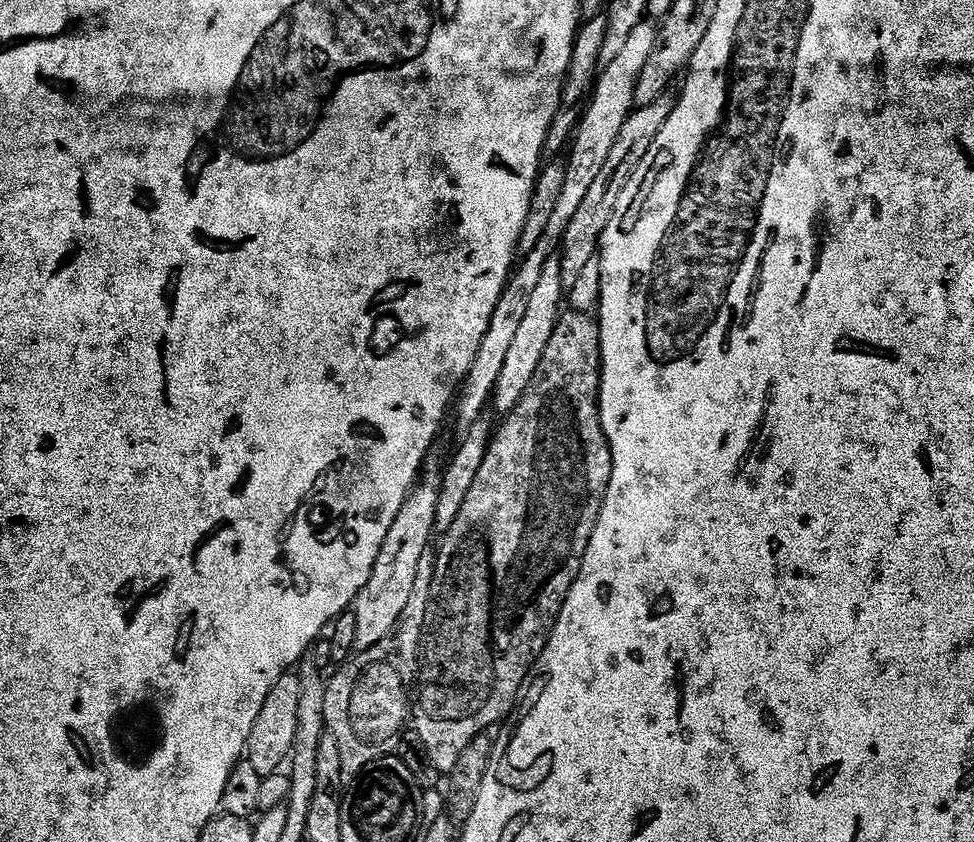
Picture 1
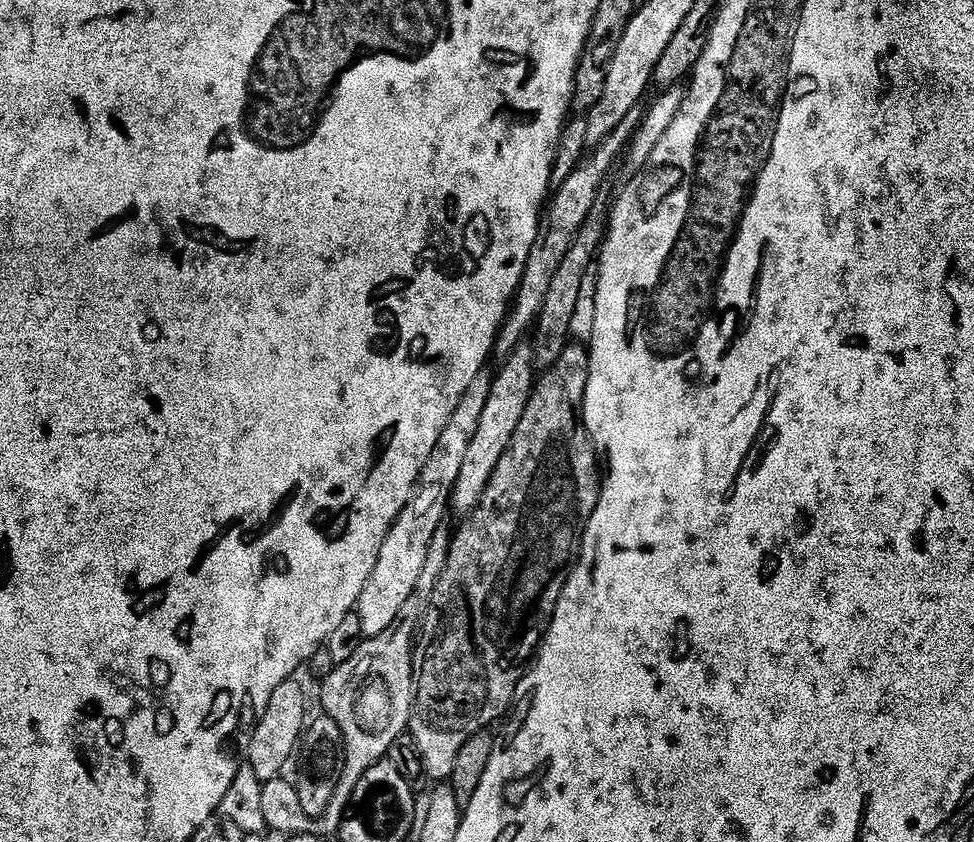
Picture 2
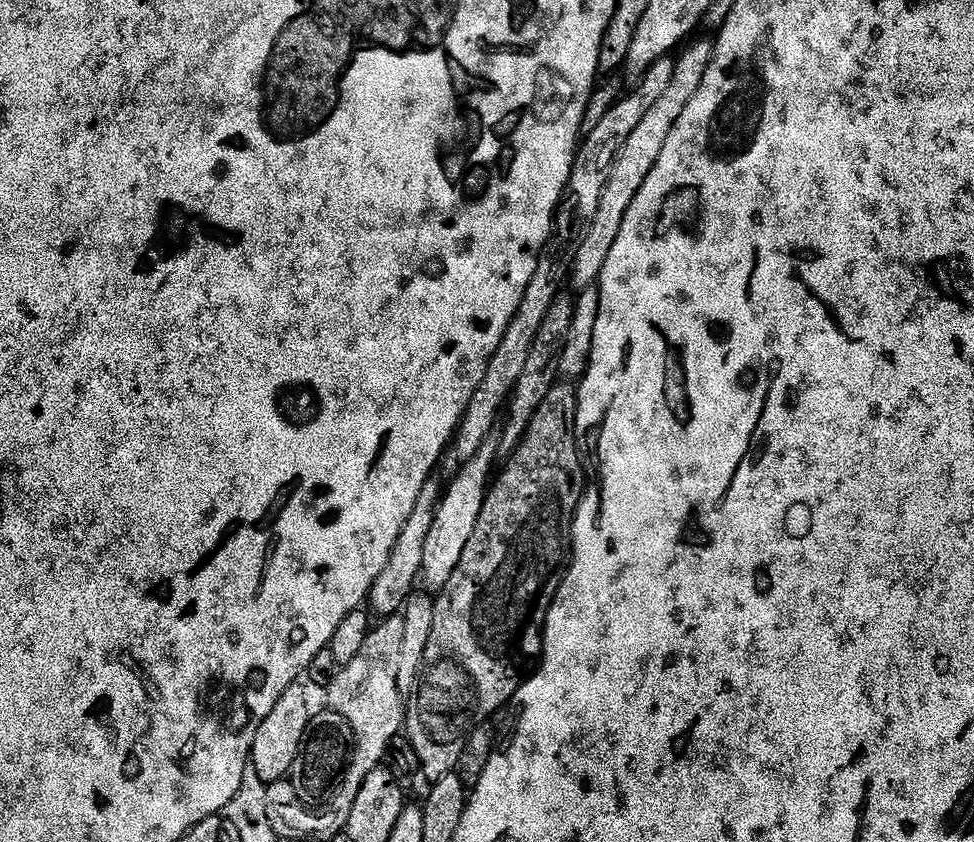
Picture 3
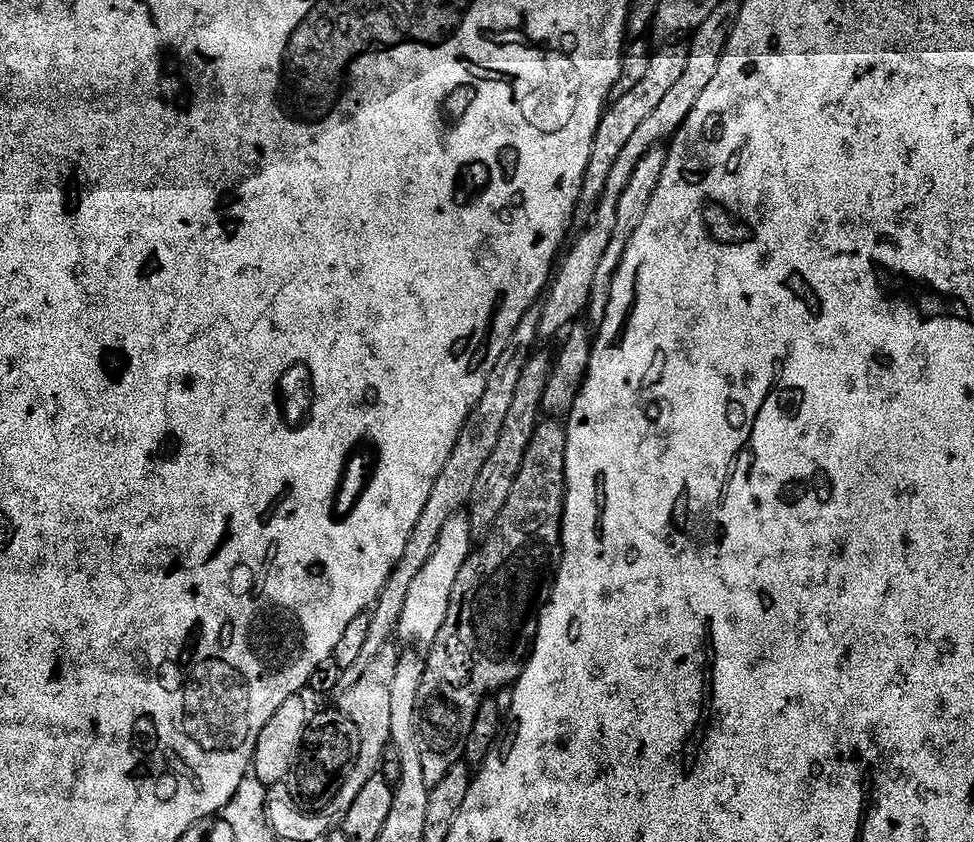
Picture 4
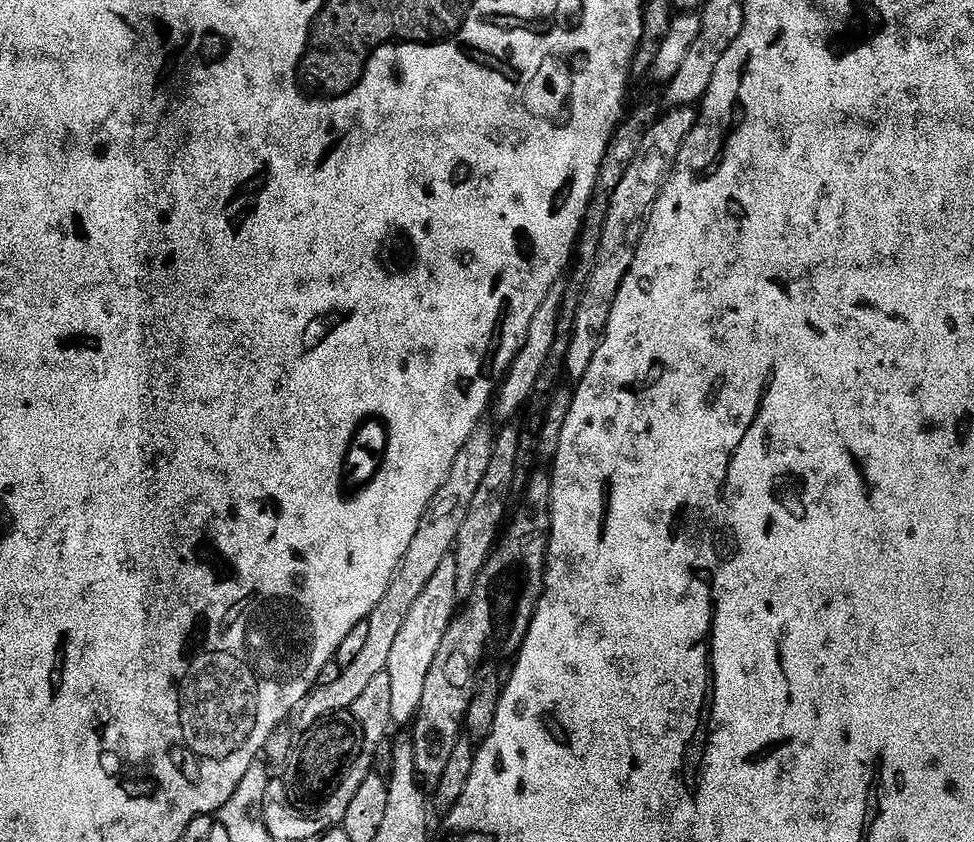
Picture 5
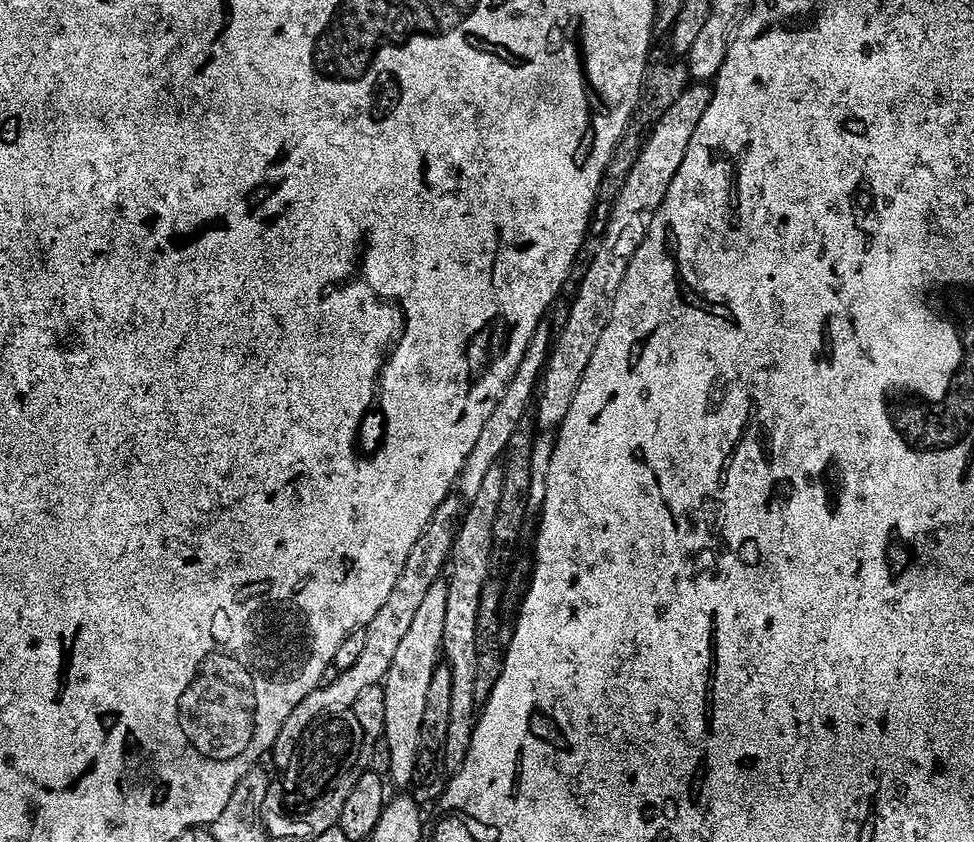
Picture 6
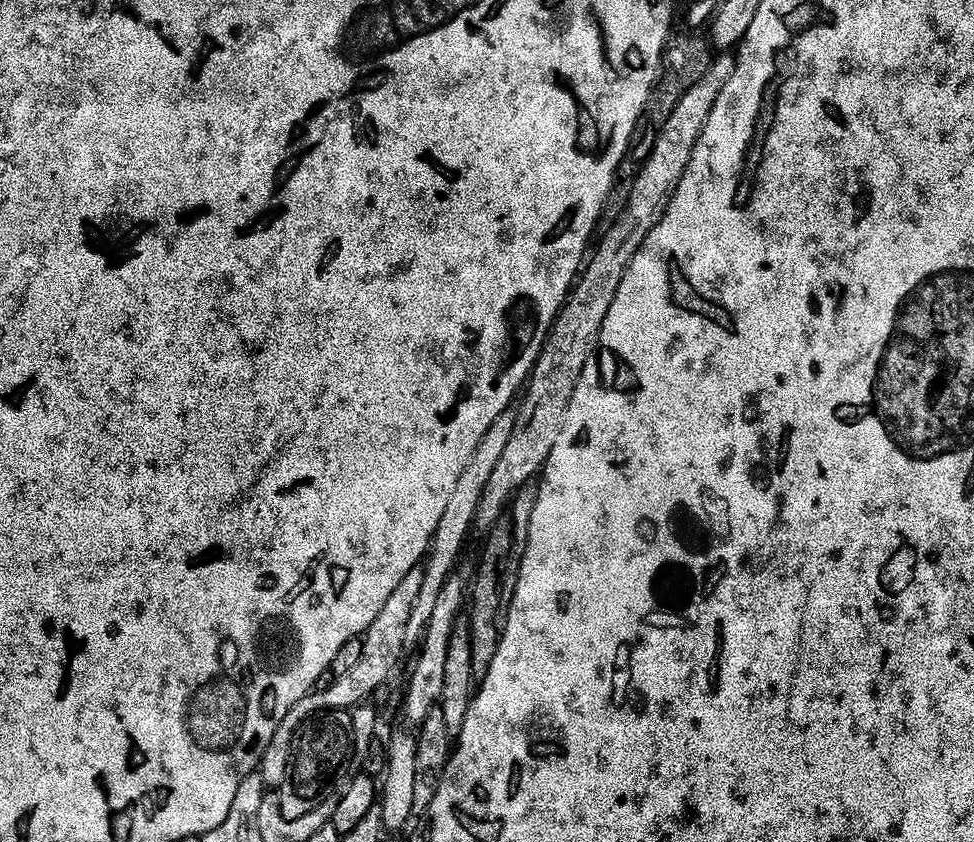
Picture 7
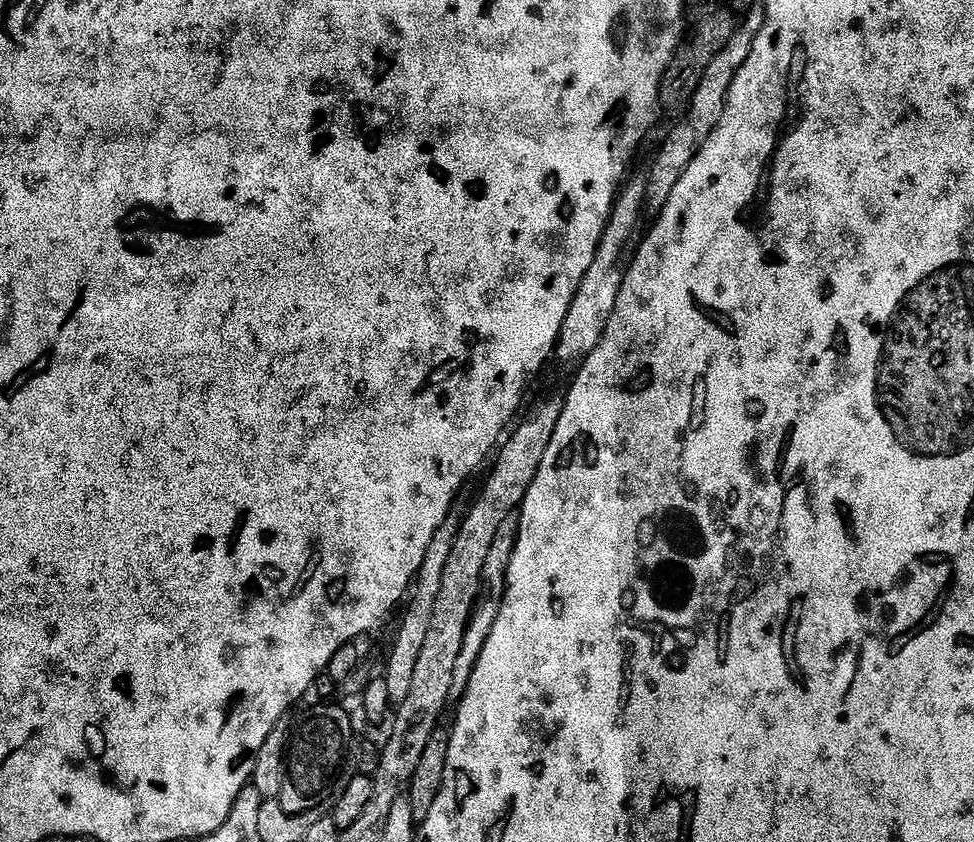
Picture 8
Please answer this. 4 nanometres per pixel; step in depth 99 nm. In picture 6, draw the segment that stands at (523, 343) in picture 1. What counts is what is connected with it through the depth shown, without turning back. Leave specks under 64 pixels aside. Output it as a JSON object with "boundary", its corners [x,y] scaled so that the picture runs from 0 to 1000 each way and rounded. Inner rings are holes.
{"boundary":[[[453,691],[441,696],[441,705],[433,715],[421,749],[417,752],[416,760],[411,765],[405,780],[405,791],[396,800],[392,814],[394,819],[394,872],[393,879],[400,886],[400,914],[398,922],[408,931],[408,937],[422,937],[423,925],[427,918],[427,901],[431,899],[433,881],[433,853],[437,853],[437,824],[441,824],[441,810],[446,805],[448,795],[454,784],[456,754],[458,753],[458,705],[459,692]]]}

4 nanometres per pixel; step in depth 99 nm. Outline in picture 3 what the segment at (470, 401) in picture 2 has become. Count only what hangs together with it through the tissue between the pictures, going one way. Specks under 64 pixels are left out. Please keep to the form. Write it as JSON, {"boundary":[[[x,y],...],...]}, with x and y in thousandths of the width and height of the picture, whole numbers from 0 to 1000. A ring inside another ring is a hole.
{"boundary":[[[445,568],[437,572],[437,577],[433,577],[433,587],[429,587],[429,601],[425,601],[425,610],[421,610],[417,625],[413,625],[413,634],[409,634],[409,644],[405,644],[400,667],[396,667],[396,673],[392,677],[392,682],[388,682],[378,705],[377,716],[382,717],[381,726],[383,728],[386,726],[387,733],[397,734],[408,730],[416,721],[418,713],[428,702],[429,690],[435,677],[433,663],[437,653],[437,644],[446,625],[448,606],[452,602],[454,575],[452,577],[450,570]]]}

